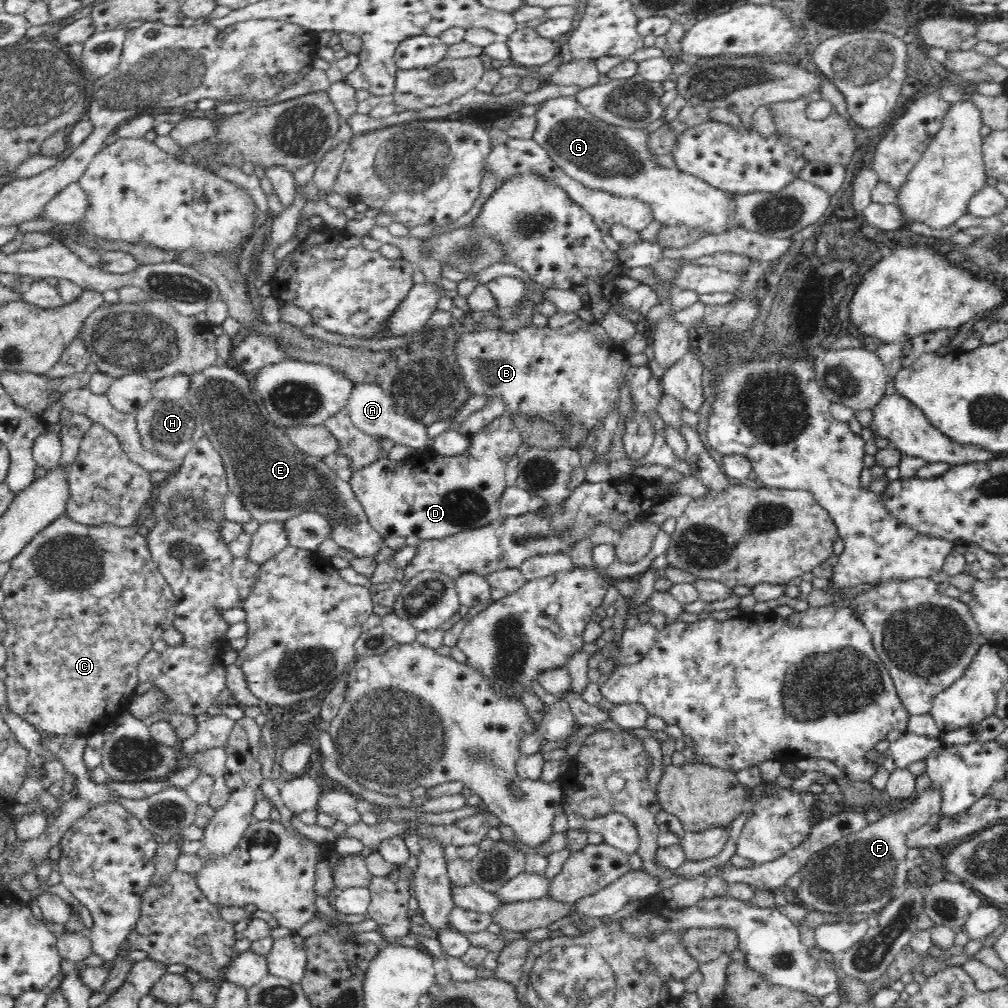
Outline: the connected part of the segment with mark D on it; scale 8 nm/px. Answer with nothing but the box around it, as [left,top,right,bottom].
[348,414,523,541]

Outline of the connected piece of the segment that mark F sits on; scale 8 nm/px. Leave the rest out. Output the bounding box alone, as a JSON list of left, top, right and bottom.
[794,785,941,916]

